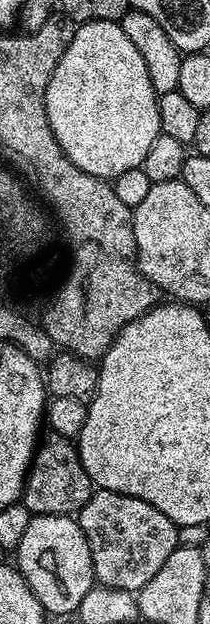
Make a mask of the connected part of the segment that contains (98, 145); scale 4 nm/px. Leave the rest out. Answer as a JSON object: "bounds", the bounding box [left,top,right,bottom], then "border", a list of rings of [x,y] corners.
{"bounds":[46,20,161,180],"border":[[[98,20],[77,25],[74,40],[70,40],[70,48],[66,48],[62,60],[58,60],[58,68],[54,68],[54,76],[50,76],[50,84],[46,88],[46,116],[50,120],[50,128],[62,148],[62,152],[70,161],[78,164],[78,168],[82,168],[82,172],[95,178],[114,180],[118,176],[122,176],[122,172],[130,172],[130,168],[143,167],[150,144],[154,144],[154,140],[161,133],[158,120],[158,96],[154,92],[154,84],[150,84],[150,72],[146,72],[146,64],[142,61],[142,55],[138,52],[138,48],[134,48],[134,44],[130,44],[130,40],[127,38],[126,32],[122,32],[119,22]]]}

